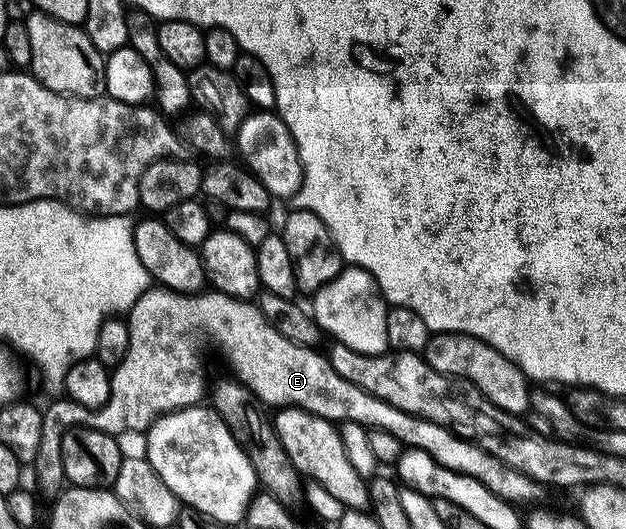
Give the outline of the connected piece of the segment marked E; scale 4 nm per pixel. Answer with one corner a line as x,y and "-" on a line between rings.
149,288
135,301
133,308
126,315
125,321
129,328
129,352
125,352
125,360
121,360
121,364
111,370
111,391
106,404
96,413
94,410
77,404
69,397
60,396
56,402
45,406
41,445
37,448
37,456
33,463
36,486
34,489
40,495
43,493
48,500
54,500
65,489
63,465
61,464
61,440
64,430
72,426
88,426
112,436
119,436
119,433
131,434
134,430
145,432
154,424
160,414
169,414
172,410
183,409
184,406
202,403
205,398
205,390
203,394
203,354
199,349
203,346
204,338
205,341
212,342
219,349
220,356
227,361
228,368
235,373
232,374
234,381
240,382
246,390
251,391
264,407
296,406
298,410
307,410
310,414
330,418
336,424
356,422
371,430
384,430
395,436
403,448
429,452
429,456
433,456
433,460
437,460
437,464
441,464
453,472
473,476
473,480
485,484
485,488
489,488
489,492
493,492
493,496
501,496
501,500
512,504
529,502
538,496
539,490
541,491
540,483
517,472
517,468
509,468
509,464
505,464
505,460
497,460
497,456
485,452
485,448
481,448
470,438
459,438
447,426
437,424
433,420
425,420
421,416
413,416
409,412
401,412
401,408
393,408
393,404
357,388
357,384
349,384
349,380
345,380
345,376
337,376
330,357
326,353
318,354
320,352
318,349
293,344
293,340
285,340
285,336
281,336
281,332
277,332
277,328
273,328
273,324
269,324
269,320
259,311
258,305
254,301
234,298
218,292
207,293
180,294
177,290

